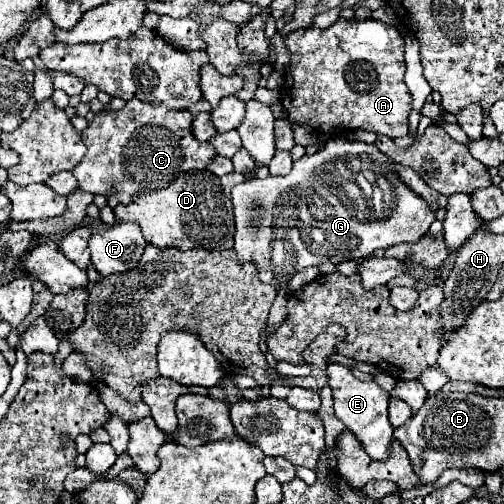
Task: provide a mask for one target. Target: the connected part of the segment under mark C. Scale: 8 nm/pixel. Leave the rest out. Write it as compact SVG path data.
M130 99L120 111L106 111L96 115L82 131L82 141L88 151L72 171L78 179L80 189L104 195L108 199L108 205L114 209L120 203L130 203L142 191L156 191L168 187L168 183L172 183L174 179L178 179L178 175L186 171L208 169L208 165L216 159L216 151L214 147L210 147L210 143L200 143L198 139L194 139L194 133L190 131L192 119L194 117L190 111L170 111L164 105L154 107L138 99Z

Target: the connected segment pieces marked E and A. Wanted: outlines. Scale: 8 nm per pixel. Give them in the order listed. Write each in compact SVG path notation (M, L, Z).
M330 363L328 365L328 379L330 379L330 387L332 387L332 395L334 395L334 413L336 417L348 427L348 431L352 431L358 441L364 445L366 453L376 459L382 461L386 459L386 455L390 453L390 443L394 441L394 427L388 421L388 399L390 395L378 387L374 381L360 381L356 379L348 367L338 365L338 363Z
M338 19L336 23L332 23L330 27L326 29L318 29L318 27L306 27L306 29L296 29L292 31L286 39L284 39L286 47L290 49L292 53L292 61L290 61L290 67L284 75L286 79L286 113L288 113L288 119L292 123L298 123L298 125L308 125L312 127L314 131L318 133L328 133L330 137L336 135L336 131L374 131L374 133L384 133L388 135L390 139L396 139L396 137L406 137L408 135L408 115L412 111L412 95L404 83L404 39L402 35L396 31L396 27L392 25L384 25L382 21L376 21L376 19Z

